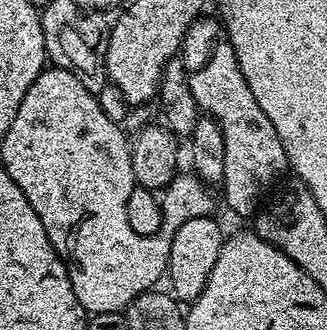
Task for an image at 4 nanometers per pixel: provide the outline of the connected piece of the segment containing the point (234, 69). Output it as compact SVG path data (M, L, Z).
M203 16L190 25L182 41L180 57L199 111L214 118L224 132L224 176L220 189L226 193L227 204L240 217L253 219L268 191L288 170L288 159L284 144L280 144L278 130L272 128L272 120L264 116L264 108L260 108L256 96L252 96L252 88L244 72L240 72L226 27L217 17Z

